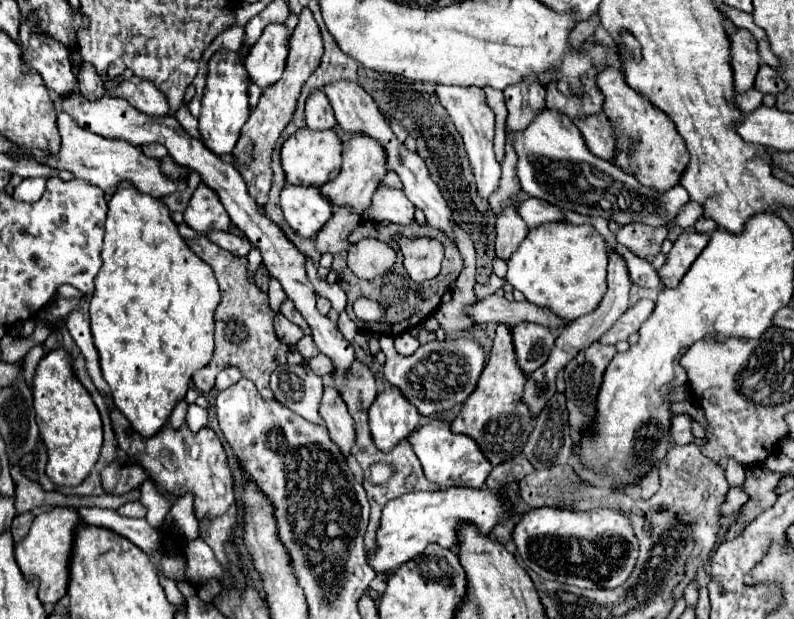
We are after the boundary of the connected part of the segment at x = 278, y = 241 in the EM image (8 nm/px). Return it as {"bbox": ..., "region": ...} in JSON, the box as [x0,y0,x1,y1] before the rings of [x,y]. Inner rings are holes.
{"bbox":[62,92,354,376],"region":[[[78,92],[74,96],[62,98],[62,106],[64,106],[64,112],[68,112],[82,128],[90,128],[92,132],[102,134],[102,136],[122,138],[122,140],[126,140],[126,142],[130,142],[134,146],[150,144],[150,142],[164,144],[166,150],[170,152],[170,156],[178,164],[188,166],[190,170],[198,172],[200,180],[208,188],[214,188],[214,192],[222,200],[226,212],[230,214],[232,222],[240,230],[244,230],[246,236],[248,236],[248,240],[260,250],[262,262],[264,262],[266,270],[270,272],[272,278],[276,278],[282,284],[286,296],[294,302],[296,310],[304,316],[304,320],[308,322],[308,326],[312,330],[314,344],[318,346],[318,350],[322,354],[326,354],[334,362],[336,374],[344,376],[348,372],[348,368],[354,362],[354,348],[350,346],[350,342],[344,340],[344,336],[340,334],[340,330],[336,328],[336,324],[330,322],[328,316],[324,316],[324,314],[318,312],[318,308],[316,308],[316,292],[314,292],[314,286],[310,284],[310,280],[306,276],[306,268],[304,268],[306,258],[294,248],[294,244],[282,234],[282,230],[258,210],[256,202],[248,194],[248,188],[246,188],[242,176],[238,174],[238,170],[232,164],[228,164],[228,162],[220,160],[218,156],[214,156],[198,138],[190,136],[172,114],[170,116],[146,116],[146,114],[138,112],[136,108],[132,108],[122,98],[100,98],[100,100],[90,102],[90,100],[84,100],[82,94],[78,94]]]}

